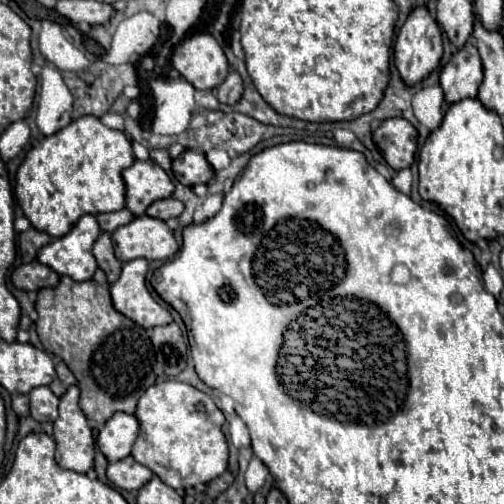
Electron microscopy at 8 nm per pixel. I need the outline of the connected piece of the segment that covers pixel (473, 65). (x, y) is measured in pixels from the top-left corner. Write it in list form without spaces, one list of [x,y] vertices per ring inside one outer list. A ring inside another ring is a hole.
[[[464,43],[456,55],[442,67],[440,87],[448,103],[456,103],[458,99],[476,97],[478,87],[484,79],[482,59],[478,49],[472,43]]]

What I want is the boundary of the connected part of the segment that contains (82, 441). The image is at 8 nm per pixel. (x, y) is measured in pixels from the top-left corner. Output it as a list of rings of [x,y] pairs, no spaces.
[[[72,385],[60,397],[60,415],[54,421],[56,463],[62,469],[88,473],[94,467],[94,437],[88,419],[78,407],[78,399],[78,385]]]

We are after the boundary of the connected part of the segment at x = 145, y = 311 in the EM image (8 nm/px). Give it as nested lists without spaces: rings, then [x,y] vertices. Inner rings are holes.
[[[134,259],[124,263],[120,279],[110,287],[112,303],[122,315],[130,317],[146,329],[156,325],[168,325],[172,321],[172,315],[150,295],[146,287],[146,273],[146,259]]]

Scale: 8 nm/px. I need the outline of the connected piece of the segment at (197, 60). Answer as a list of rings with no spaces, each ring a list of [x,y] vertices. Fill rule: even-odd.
[[[210,33],[186,37],[173,49],[170,60],[196,89],[214,89],[228,75],[228,59]]]

